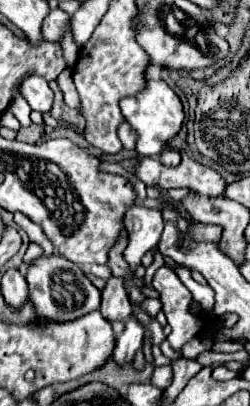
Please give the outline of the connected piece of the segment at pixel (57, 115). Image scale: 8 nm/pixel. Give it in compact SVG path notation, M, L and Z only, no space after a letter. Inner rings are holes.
M54 80L50 86L52 86L52 90L54 90L54 104L52 104L52 110L44 114L44 124L48 124L48 126L56 128L56 126L60 126L60 124L64 122L64 120L62 120L62 106L64 106L64 98L62 98L62 90L58 88L56 80Z

